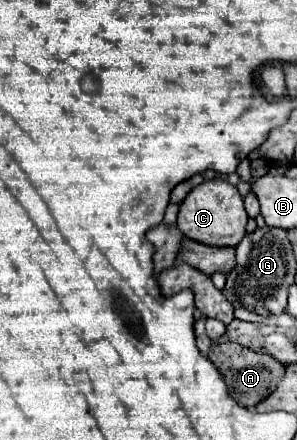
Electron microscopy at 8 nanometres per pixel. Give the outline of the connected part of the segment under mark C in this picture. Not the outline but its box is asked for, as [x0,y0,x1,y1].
[178,179,248,247]

